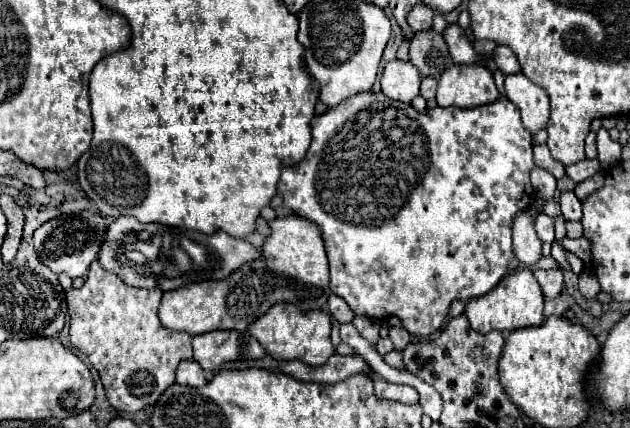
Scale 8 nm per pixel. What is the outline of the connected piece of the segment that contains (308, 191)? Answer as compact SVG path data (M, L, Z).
M360 92L344 102L328 108L324 114L316 114L310 122L312 142L304 160L284 168L278 182L278 192L284 200L284 206L290 208L296 216L310 220L318 226L328 260L330 260L330 290L344 298L348 306L358 316L368 316L374 320L384 320L388 316L398 316L402 326L414 336L434 334L446 318L448 306L452 300L470 300L492 290L502 276L516 270L520 264L512 254L512 222L518 212L526 210L534 200L534 188L530 184L530 172L534 170L532 162L532 134L520 122L520 110L508 100L498 98L492 104L460 109L457 107L426 108L428 112L418 112L410 104L396 102L386 98L382 92Z

